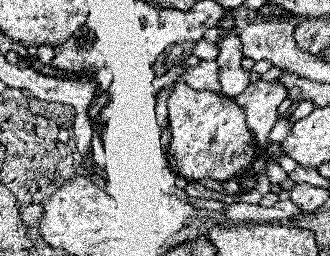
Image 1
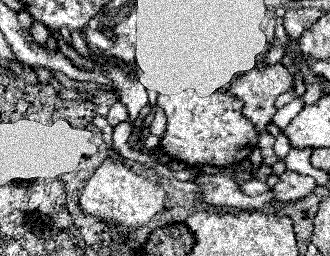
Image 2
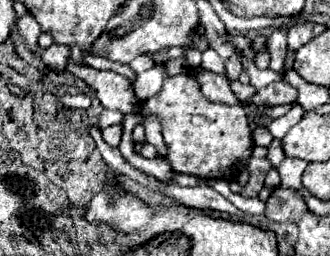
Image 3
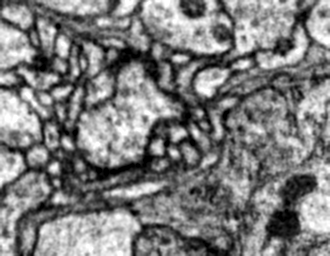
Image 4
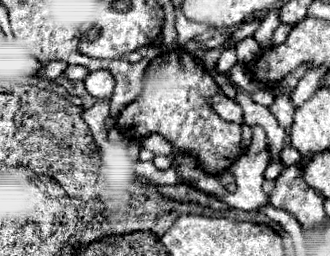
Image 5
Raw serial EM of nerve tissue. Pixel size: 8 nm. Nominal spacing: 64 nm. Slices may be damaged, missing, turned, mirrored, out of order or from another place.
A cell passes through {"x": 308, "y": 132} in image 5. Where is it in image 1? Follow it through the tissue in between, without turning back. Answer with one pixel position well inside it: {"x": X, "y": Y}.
{"x": 329, "y": 131}

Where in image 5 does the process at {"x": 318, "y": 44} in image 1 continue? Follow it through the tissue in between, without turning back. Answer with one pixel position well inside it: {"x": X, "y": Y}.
{"x": 295, "y": 12}

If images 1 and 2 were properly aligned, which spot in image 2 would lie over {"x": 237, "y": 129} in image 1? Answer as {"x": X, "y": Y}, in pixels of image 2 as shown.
{"x": 233, "y": 121}

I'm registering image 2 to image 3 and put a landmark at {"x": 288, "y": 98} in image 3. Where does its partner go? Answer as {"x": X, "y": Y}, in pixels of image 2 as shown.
{"x": 295, "y": 83}

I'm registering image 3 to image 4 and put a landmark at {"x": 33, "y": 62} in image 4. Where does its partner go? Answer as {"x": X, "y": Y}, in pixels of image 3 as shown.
{"x": 293, "y": 74}

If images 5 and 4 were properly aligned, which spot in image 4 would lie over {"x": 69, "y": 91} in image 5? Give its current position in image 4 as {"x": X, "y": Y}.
{"x": 242, "y": 80}

